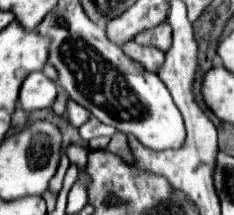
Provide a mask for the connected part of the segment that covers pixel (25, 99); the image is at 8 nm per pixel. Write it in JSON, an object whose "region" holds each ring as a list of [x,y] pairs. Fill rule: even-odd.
{"region":[[[33,72],[25,78],[25,84],[21,86],[19,104],[27,108],[27,112],[51,108],[57,94],[59,94],[59,88],[53,80],[49,80],[43,72]]]}

